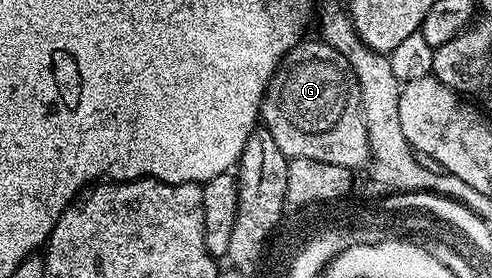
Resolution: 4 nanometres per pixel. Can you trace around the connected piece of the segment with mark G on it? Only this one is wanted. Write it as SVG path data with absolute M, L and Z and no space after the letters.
M319 38L310 39L290 48L276 72L272 74L272 79L264 90L264 102L260 104L263 130L268 131L270 137L274 137L274 145L278 145L278 149L282 149L282 153L289 160L309 159L357 169L356 167L367 164L370 159L368 134L360 108L358 77L350 61L346 61L346 57L338 53L338 49L326 45Z

